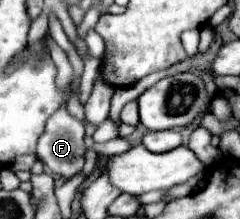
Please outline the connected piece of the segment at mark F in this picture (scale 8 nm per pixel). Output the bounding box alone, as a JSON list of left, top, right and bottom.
[36,108,84,178]

